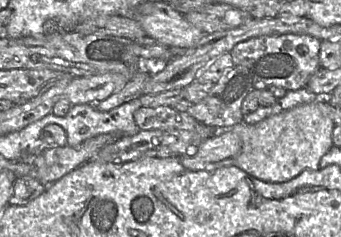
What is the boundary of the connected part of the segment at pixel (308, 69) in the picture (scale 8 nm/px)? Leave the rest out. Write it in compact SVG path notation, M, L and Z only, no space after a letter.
M282 34L250 38L238 43L230 53L234 65L243 65L253 73L255 88L261 89L275 85L295 91L305 88L310 78L320 68L320 47L321 40L316 37Z

